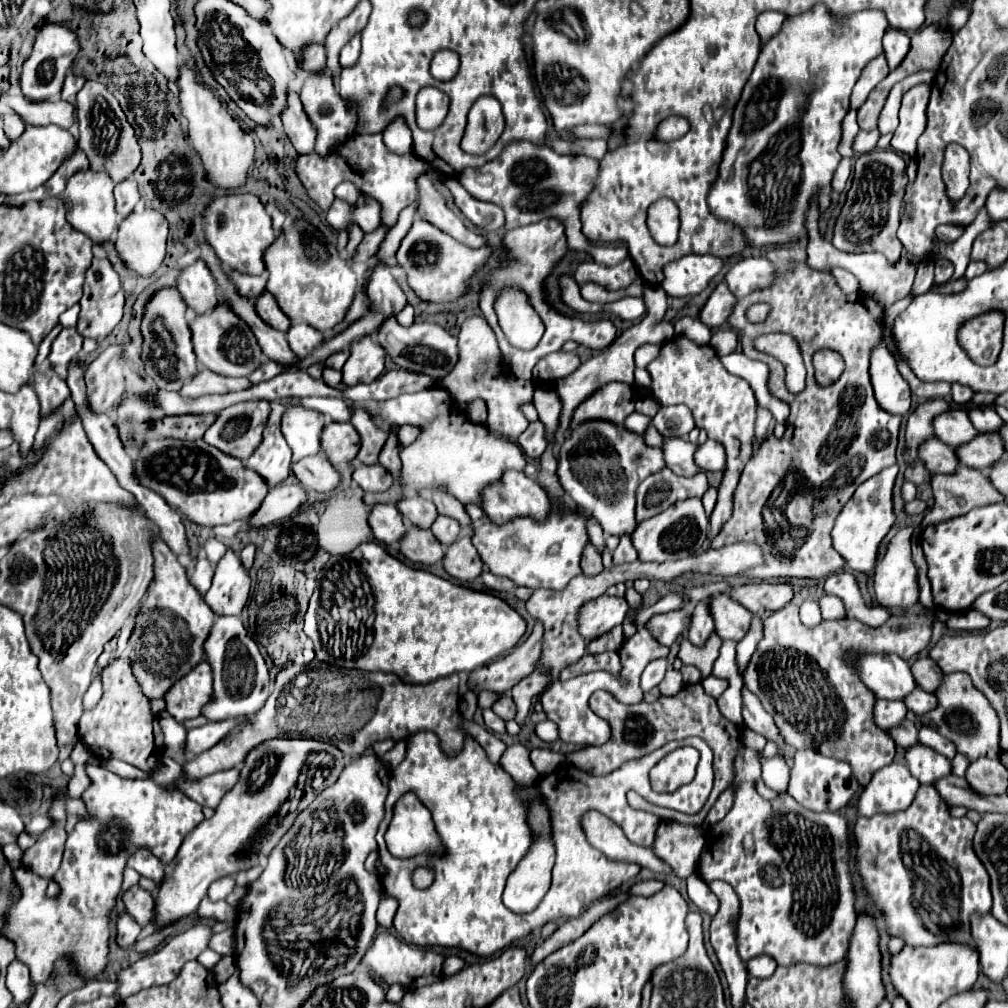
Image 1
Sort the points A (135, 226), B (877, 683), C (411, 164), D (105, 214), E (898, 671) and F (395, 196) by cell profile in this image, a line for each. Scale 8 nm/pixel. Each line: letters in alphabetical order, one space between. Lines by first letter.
A
B E
C F
D

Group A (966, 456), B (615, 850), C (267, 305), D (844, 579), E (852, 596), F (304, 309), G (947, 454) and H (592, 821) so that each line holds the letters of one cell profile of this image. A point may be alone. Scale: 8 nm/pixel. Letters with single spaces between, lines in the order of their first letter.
A
B H
C
D E
F
G

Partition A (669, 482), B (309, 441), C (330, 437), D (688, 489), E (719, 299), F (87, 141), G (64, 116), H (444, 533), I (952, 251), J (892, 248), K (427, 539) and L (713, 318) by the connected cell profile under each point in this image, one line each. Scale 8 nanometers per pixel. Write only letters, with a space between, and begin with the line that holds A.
A D
B
C
E L
F
G
H
I
J
K

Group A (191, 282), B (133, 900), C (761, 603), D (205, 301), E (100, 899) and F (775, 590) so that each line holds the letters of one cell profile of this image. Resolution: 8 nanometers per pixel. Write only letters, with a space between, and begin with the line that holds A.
A D
B
C F
E

